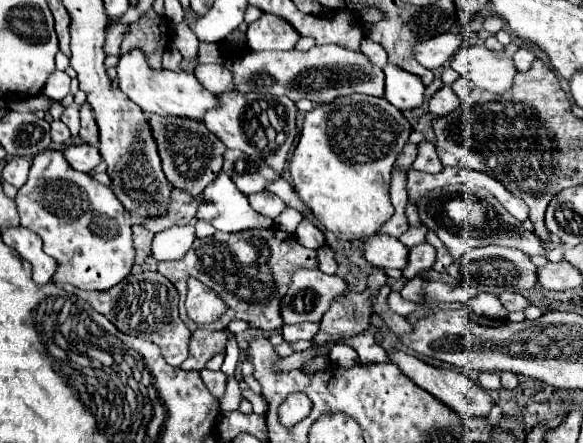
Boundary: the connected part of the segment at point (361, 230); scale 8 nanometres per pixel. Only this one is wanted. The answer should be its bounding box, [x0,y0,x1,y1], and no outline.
[289,95,413,269]

